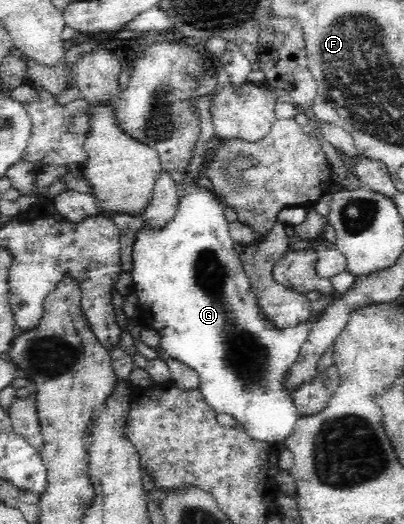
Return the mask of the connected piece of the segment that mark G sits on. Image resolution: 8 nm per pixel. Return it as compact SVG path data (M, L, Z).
M192 183L187 189L186 198L179 202L175 216L171 219L171 222L168 222L165 230L161 230L161 232L151 232L148 228L144 228L144 226L139 230L132 250L132 290L137 294L140 304L147 306L147 308L151 310L151 316L153 318L152 328L156 329L159 333L159 346L161 350L199 371L199 375L201 375L200 390L203 391L207 403L211 404L218 414L221 414L221 412L231 414L242 425L242 429L255 438L256 441L267 442L276 447L293 433L296 423L300 418L297 414L297 409L295 409L295 405L293 405L291 401L290 392L283 391L280 378L282 374L288 370L295 358L297 358L301 345L309 336L317 320L319 320L319 316L321 316L327 306L331 304L332 295L324 292L317 294L317 296L311 300L311 310L309 310L307 316L299 319L295 326L283 329L275 328L261 312L257 297L253 292L249 280L249 275L247 275L245 267L240 261L239 253L233 249L233 238L229 236L228 222L225 220L223 213L225 208L219 204L219 201L213 197L213 194L211 194L207 188L197 187L195 183Z

